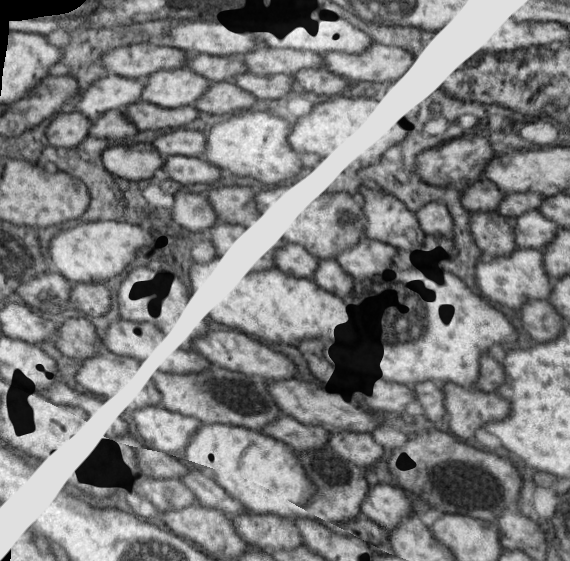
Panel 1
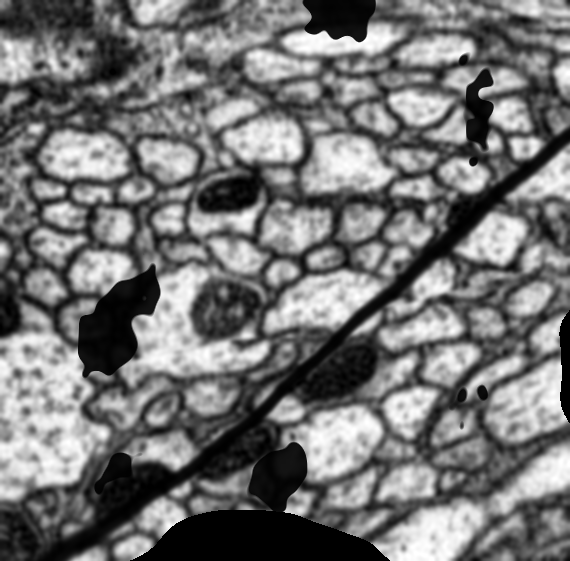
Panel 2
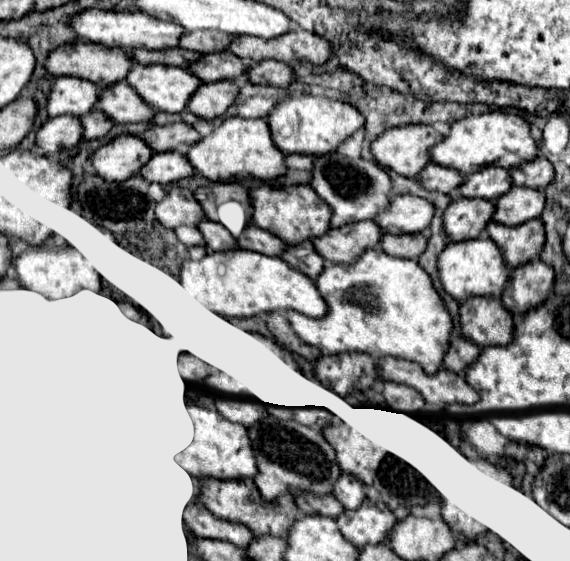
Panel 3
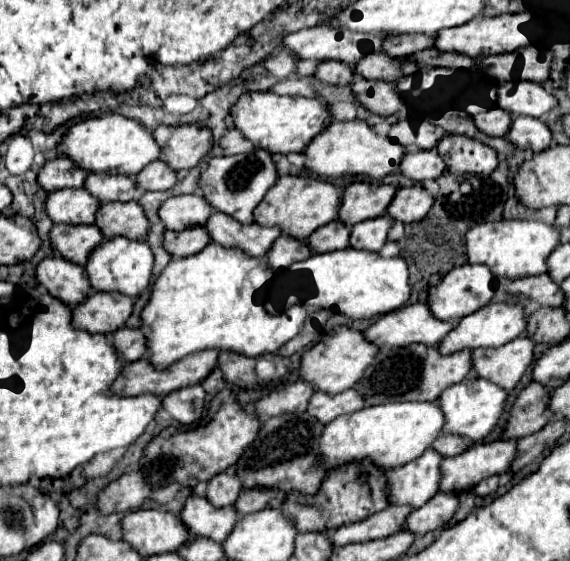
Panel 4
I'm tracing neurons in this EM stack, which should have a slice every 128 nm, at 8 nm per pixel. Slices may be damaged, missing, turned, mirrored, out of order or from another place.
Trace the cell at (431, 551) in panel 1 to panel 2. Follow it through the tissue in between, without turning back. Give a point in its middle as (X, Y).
(151, 511)

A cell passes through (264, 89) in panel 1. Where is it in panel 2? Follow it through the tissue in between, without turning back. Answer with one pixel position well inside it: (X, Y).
(346, 91)

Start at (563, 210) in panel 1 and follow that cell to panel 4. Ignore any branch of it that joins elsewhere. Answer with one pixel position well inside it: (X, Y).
(59, 173)

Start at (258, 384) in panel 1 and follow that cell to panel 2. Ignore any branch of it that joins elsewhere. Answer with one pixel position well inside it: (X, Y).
(360, 371)

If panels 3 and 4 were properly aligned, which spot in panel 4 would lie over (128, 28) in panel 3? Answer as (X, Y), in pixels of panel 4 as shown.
(451, 36)

